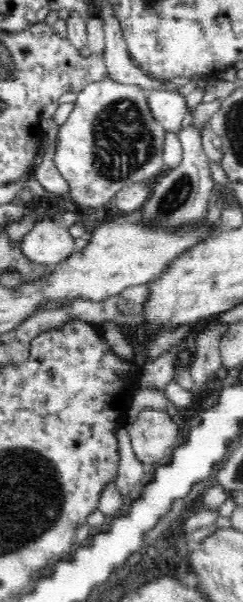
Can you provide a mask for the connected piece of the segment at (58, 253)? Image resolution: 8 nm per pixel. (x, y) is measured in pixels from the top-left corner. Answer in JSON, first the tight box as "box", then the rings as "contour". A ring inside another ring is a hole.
{"box":[20,216,77,266],"contour":[[[44,216],[23,237],[20,246],[27,258],[47,266],[57,266],[77,251],[67,227]]]}

